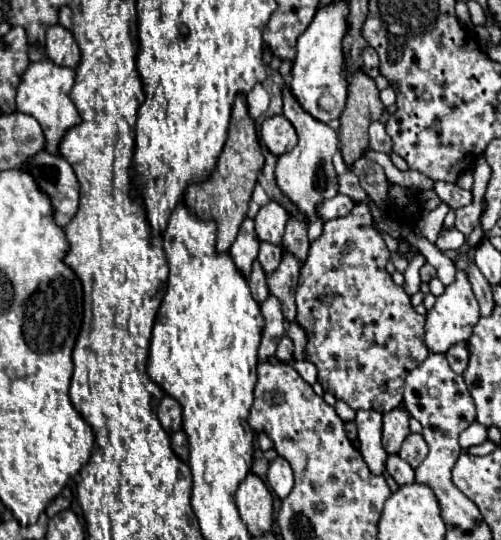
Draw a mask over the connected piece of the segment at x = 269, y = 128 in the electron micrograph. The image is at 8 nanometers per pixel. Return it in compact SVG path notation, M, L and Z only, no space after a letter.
M271 116L261 126L261 140L271 154L281 156L291 152L297 146L295 128L285 116Z

